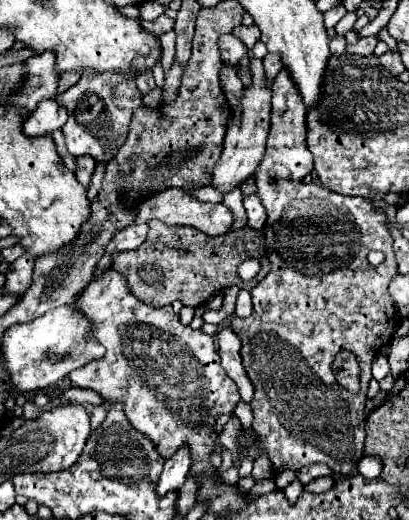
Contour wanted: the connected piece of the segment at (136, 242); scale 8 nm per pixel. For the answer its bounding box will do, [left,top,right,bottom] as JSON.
[105,224,149,256]

